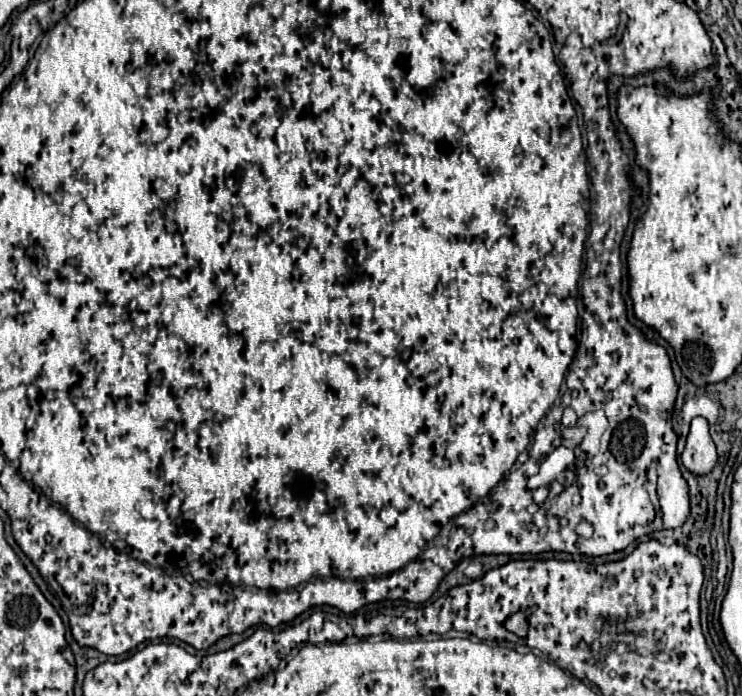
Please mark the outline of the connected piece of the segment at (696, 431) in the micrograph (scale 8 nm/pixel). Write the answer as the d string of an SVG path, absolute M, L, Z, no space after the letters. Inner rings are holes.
M694 418L686 448L682 452L684 466L694 474L708 474L716 464L716 446L708 434L708 422L704 418Z

